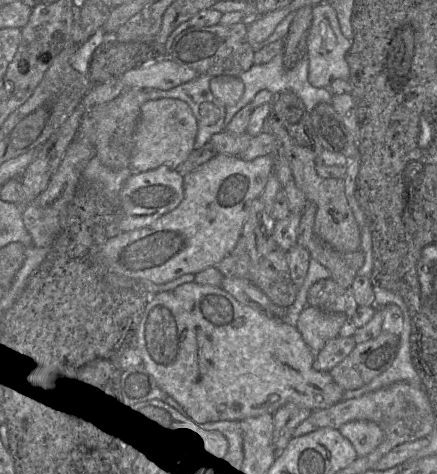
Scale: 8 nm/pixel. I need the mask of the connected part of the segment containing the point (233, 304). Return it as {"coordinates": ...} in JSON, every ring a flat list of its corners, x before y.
{"coordinates":[[197,282,183,283,173,290,156,293,148,303,139,330,137,351,145,364,145,369,154,377,158,385,180,405,184,406,191,417,205,424,216,421,242,421,263,414,274,414,280,407,293,403,312,412,327,409,342,401,344,390,338,386,331,374,314,369,317,352,311,347,306,336,294,322,279,319,273,315,240,303,222,286,203,285]]}

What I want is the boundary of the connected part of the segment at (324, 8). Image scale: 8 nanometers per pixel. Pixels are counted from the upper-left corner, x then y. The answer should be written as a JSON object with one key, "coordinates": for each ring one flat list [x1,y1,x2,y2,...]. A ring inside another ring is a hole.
{"coordinates":[[326,1,313,6,312,22,307,35,308,80,311,85,329,89,337,79,350,81,350,69,346,61,346,53,352,41,341,32,337,13]]}

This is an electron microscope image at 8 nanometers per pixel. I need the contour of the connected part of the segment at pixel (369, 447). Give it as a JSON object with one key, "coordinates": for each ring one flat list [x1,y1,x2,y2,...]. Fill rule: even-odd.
{"coordinates":[[353,421,339,429,355,446,360,457,370,456,385,440,384,431,374,422]]}

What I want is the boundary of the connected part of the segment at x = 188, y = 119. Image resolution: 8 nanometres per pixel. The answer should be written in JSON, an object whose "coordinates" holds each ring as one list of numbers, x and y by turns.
{"coordinates":[[172,98,148,100,141,106,134,132,130,167,140,173,160,166,177,170,193,152,197,134,197,120,186,102]]}

